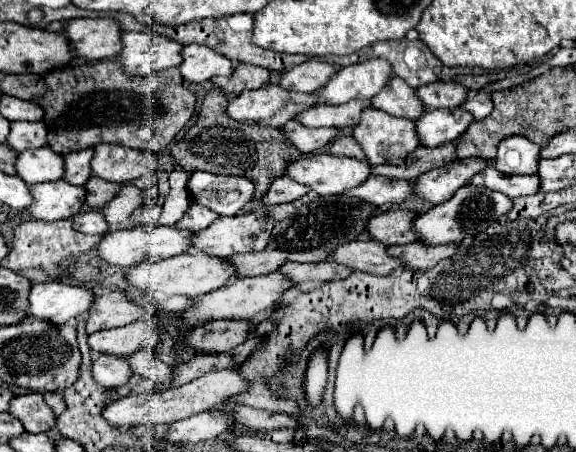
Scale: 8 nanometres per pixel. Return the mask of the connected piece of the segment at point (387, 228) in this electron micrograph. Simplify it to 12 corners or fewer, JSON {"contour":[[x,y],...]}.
{"contour":[[387,211],[367,221],[369,241],[405,245],[415,241],[413,213]]}

